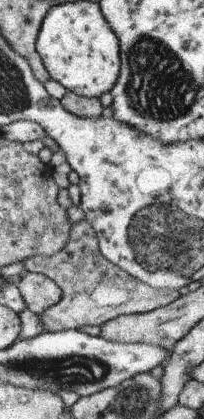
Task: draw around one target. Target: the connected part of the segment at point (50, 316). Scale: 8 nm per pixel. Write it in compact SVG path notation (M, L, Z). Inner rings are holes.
M86 219L71 224L68 242L60 252L52 256L34 256L23 261L27 272L46 275L62 289L62 298L58 304L46 308L39 315L40 324L46 328L46 332L80 329L88 325L102 326L118 316L152 312L180 298L178 290L155 289L112 264L99 251L94 228Z

